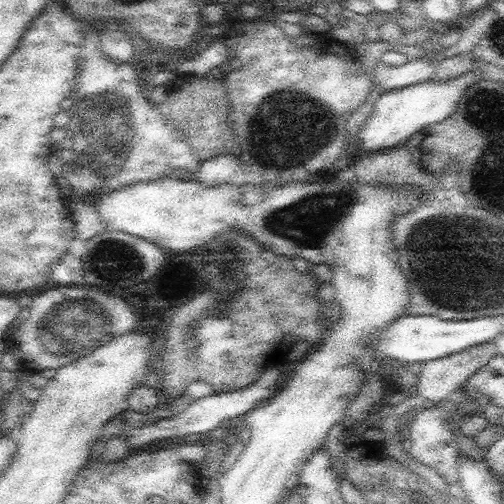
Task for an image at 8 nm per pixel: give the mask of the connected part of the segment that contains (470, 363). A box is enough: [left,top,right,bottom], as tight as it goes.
[417,342,497,402]

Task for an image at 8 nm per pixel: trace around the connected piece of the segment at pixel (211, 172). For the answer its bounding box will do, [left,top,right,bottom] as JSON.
[195,154,241,188]

